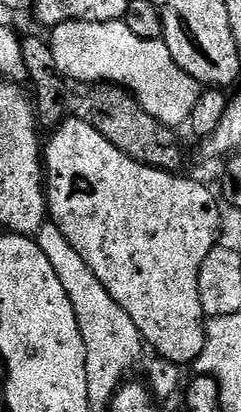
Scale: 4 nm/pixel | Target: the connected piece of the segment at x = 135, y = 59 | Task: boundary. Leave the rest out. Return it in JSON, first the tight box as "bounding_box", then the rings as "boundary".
{"bounding_box":[50,20,201,126],"boundary":[[[72,20],[70,24],[57,24],[50,29],[50,48],[53,61],[56,62],[56,70],[62,73],[68,81],[93,80],[104,85],[119,85],[138,100],[140,106],[161,123],[170,126],[177,124],[186,125],[191,119],[194,107],[197,106],[201,95],[201,85],[177,62],[173,62],[173,54],[169,54],[166,44],[162,39],[146,40],[138,36],[133,29],[123,20],[110,20],[109,22],[85,22],[84,20]]]}

